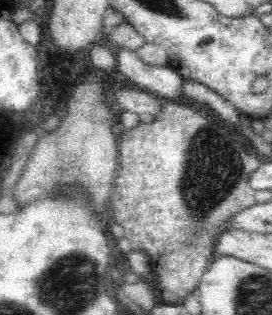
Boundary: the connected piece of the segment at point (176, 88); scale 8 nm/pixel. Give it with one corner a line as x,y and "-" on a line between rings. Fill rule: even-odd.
119,49
115,52
117,67
115,73
129,79
138,89
147,91
169,101
187,101
183,92
184,79
172,67
144,64
136,52

